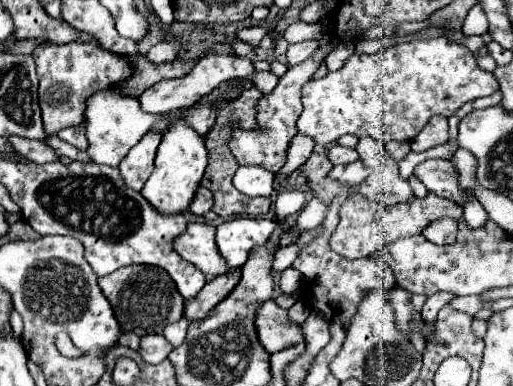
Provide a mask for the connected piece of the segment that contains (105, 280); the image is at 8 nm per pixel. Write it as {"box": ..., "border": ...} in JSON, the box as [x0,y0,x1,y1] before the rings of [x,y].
{"box":[98,265,184,337],"border":[[[128,265],[106,277],[100,277],[98,285],[110,301],[124,333],[132,331],[140,337],[148,333],[162,333],[166,325],[182,319],[184,299],[164,269],[152,265]]]}

